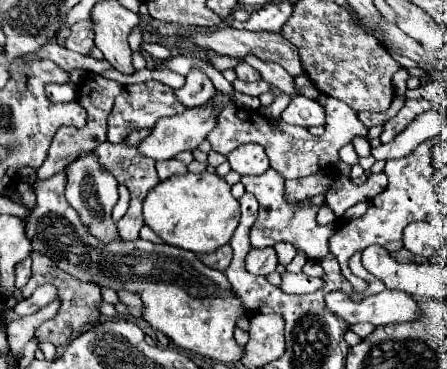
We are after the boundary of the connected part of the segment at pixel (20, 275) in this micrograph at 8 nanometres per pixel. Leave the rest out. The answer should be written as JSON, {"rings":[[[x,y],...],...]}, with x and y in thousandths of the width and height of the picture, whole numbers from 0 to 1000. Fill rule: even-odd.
{"rings":[[[63,694],[63,699],[54,699],[40,721],[36,721],[36,775],[40,780],[54,780],[54,770],[63,770],[63,759],[67,759],[67,737],[72,737],[72,699]]]}

